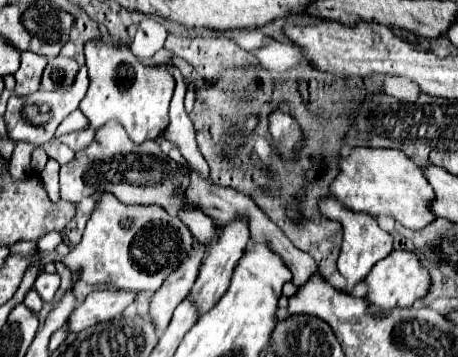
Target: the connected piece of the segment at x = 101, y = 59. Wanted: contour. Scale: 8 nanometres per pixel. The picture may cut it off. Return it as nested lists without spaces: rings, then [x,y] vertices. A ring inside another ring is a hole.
[[[89,41],[85,45],[85,57],[89,69],[89,89],[79,109],[89,119],[89,127],[77,131],[75,135],[61,135],[59,141],[73,151],[81,151],[93,143],[97,129],[113,119],[125,127],[135,145],[141,145],[147,139],[157,139],[169,125],[169,103],[175,89],[173,75],[165,69],[145,67],[137,61],[129,47],[117,47],[105,41]]]

